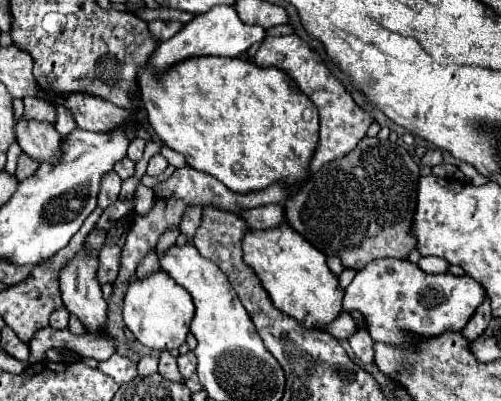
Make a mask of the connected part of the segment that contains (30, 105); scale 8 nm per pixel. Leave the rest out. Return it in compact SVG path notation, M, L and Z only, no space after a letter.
M27 97L23 103L25 103L25 119L55 123L55 105L53 103L39 99L39 97Z

